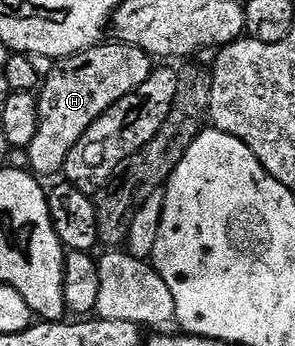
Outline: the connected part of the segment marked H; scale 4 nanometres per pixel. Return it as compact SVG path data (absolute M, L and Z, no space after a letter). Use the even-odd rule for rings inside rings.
M101 42L94 48L65 56L53 67L57 68L49 76L43 77L36 105L38 119L26 149L27 167L37 177L45 178L44 176L52 176L55 172L59 173L70 150L74 150L88 127L103 112L110 110L114 102L138 90L138 86L142 86L142 82L150 78L154 70L153 57L129 44L111 43Z

